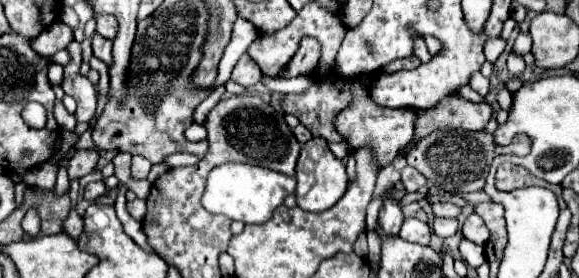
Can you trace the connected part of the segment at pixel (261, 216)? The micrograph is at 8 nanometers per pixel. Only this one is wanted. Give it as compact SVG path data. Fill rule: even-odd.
M227 162L215 166L209 172L201 204L211 214L223 214L231 220L241 220L243 224L263 224L271 218L273 208L279 206L287 194L293 192L295 192L295 178L253 164Z

